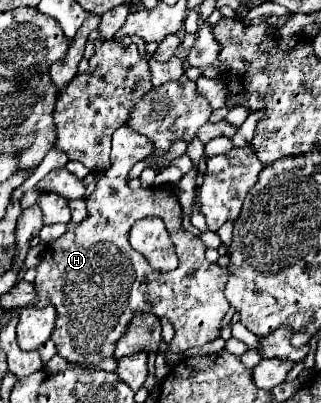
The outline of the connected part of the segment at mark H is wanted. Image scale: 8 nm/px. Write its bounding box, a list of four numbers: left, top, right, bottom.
[36,124,230,364]

